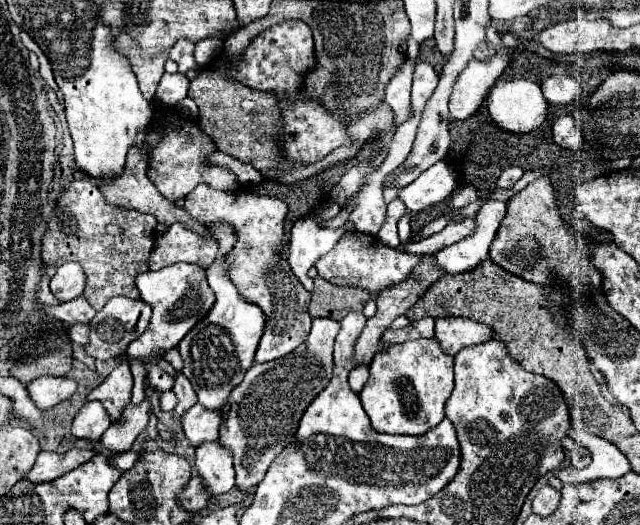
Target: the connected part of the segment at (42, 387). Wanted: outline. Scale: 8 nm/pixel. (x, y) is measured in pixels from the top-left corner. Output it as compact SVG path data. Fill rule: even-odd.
M43 376L27 384L27 392L39 410L49 410L59 402L71 398L77 390L77 382L69 378Z

